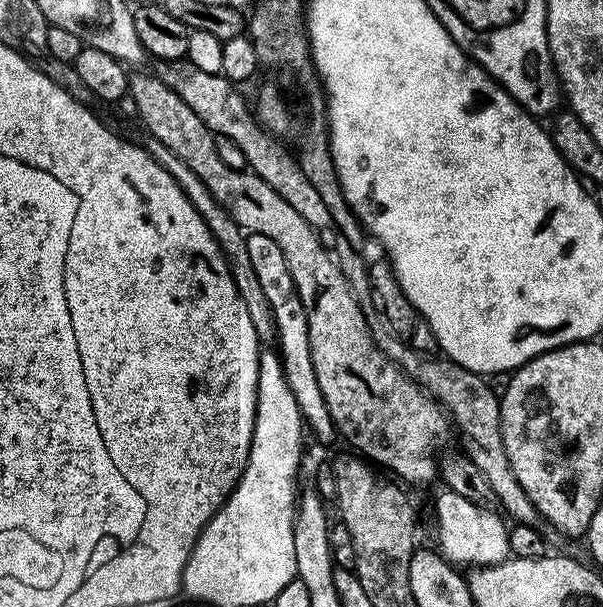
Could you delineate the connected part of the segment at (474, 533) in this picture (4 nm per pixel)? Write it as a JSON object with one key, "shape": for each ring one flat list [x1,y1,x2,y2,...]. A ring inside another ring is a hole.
{"shape":[[443,491,440,495,435,513,439,516,439,531,445,549,443,551,454,562,469,561,470,566,482,567,500,565,502,561,508,560,511,553,508,526,503,526,504,518,498,512,490,513,483,508,487,507,450,491]]}

